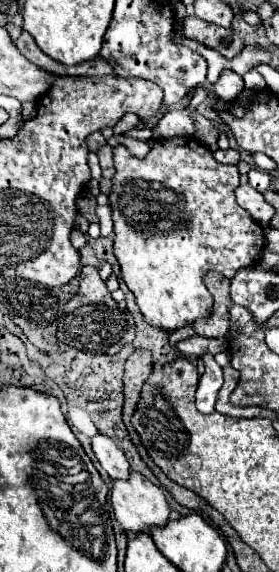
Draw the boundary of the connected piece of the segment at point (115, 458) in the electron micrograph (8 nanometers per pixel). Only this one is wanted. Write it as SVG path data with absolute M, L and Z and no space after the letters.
M101 433L95 435L93 453L111 479L129 479L129 473L131 473L129 463L125 459L123 451L117 447L117 443L111 437L105 437Z

